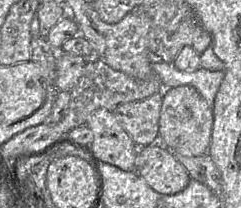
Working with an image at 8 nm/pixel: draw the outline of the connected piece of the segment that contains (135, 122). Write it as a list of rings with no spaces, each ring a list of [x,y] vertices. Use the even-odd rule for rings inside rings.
[[[163,92],[150,97],[121,104],[112,113],[138,147],[159,141],[159,120]]]

